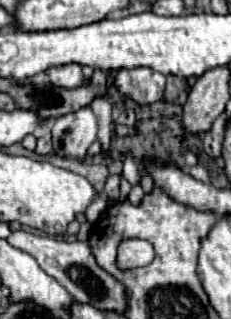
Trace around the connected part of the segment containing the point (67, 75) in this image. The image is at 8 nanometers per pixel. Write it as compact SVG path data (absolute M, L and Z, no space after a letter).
M76 63L52 67L52 69L48 69L48 77L50 77L52 85L60 85L64 89L74 89L74 87L80 87L84 83L82 67Z

